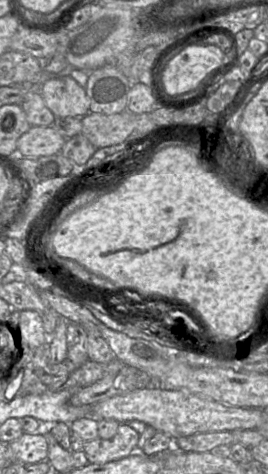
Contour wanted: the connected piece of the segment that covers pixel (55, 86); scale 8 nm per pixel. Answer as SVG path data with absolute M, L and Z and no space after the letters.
M70 75L46 80L39 91L46 106L56 118L83 118L90 112L86 89Z

